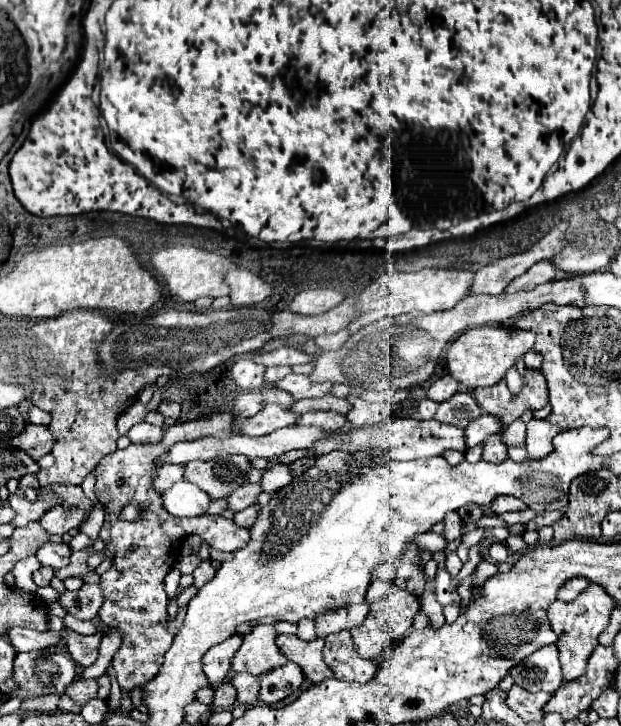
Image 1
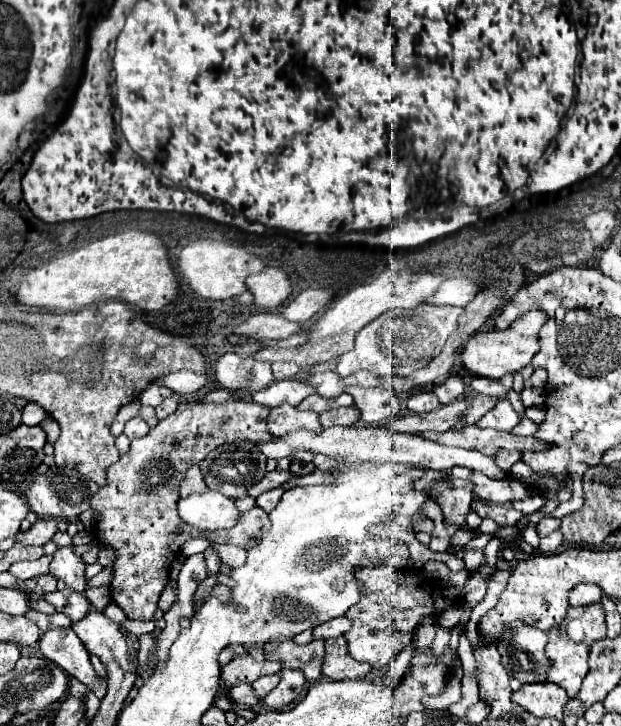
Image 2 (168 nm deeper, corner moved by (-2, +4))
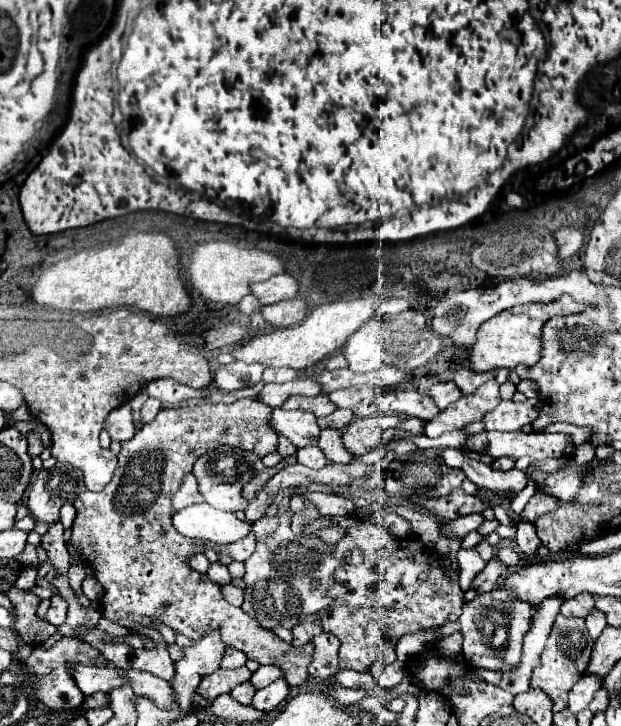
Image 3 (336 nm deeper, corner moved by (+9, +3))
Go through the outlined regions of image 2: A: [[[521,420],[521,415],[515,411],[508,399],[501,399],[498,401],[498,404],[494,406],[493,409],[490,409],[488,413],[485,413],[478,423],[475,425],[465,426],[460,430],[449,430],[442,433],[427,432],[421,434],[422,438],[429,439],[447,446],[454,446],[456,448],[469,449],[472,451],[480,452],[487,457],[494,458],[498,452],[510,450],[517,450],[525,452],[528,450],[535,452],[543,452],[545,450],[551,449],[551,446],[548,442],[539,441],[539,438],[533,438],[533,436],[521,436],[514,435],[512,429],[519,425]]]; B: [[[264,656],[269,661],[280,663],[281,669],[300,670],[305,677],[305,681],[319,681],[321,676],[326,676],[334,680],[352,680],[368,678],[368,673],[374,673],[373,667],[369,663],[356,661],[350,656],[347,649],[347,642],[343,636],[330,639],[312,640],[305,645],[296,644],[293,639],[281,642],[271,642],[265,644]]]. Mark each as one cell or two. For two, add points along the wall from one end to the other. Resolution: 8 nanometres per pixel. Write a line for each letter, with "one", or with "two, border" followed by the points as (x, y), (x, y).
A: two, border (475, 424), (480, 427), (511, 432)
B: two, border (325, 640), (321, 664), (322, 675)

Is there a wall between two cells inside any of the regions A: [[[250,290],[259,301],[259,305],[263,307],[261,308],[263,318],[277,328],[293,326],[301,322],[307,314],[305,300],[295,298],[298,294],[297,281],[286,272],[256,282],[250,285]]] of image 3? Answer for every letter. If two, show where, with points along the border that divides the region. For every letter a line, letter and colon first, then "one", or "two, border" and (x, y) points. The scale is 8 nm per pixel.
A: two, border (294, 298), (277, 301), (261, 306)

